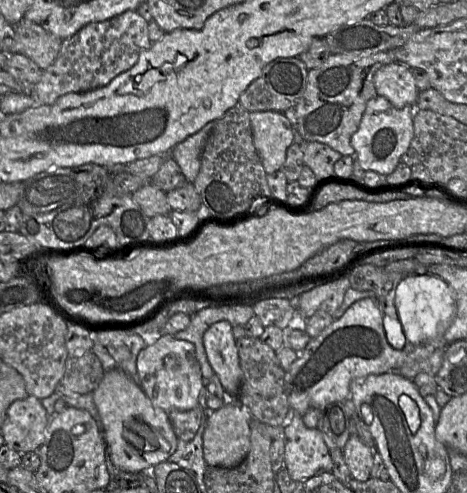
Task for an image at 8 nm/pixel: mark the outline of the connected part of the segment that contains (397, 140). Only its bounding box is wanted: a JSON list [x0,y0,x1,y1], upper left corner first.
[351,95,414,176]

